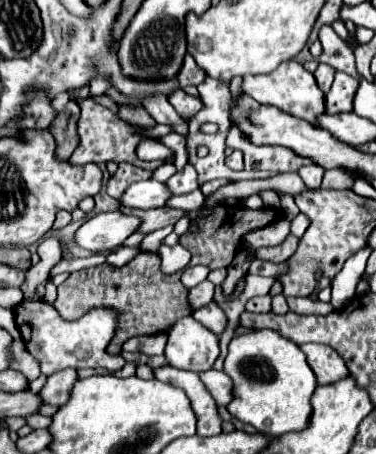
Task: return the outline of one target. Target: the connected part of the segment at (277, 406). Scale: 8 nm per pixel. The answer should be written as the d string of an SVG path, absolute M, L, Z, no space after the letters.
M263 328L235 336L229 342L223 372L233 380L233 400L227 404L233 418L271 436L283 436L307 426L311 414L309 398L317 388L315 374L299 344L281 336L281 332Z

